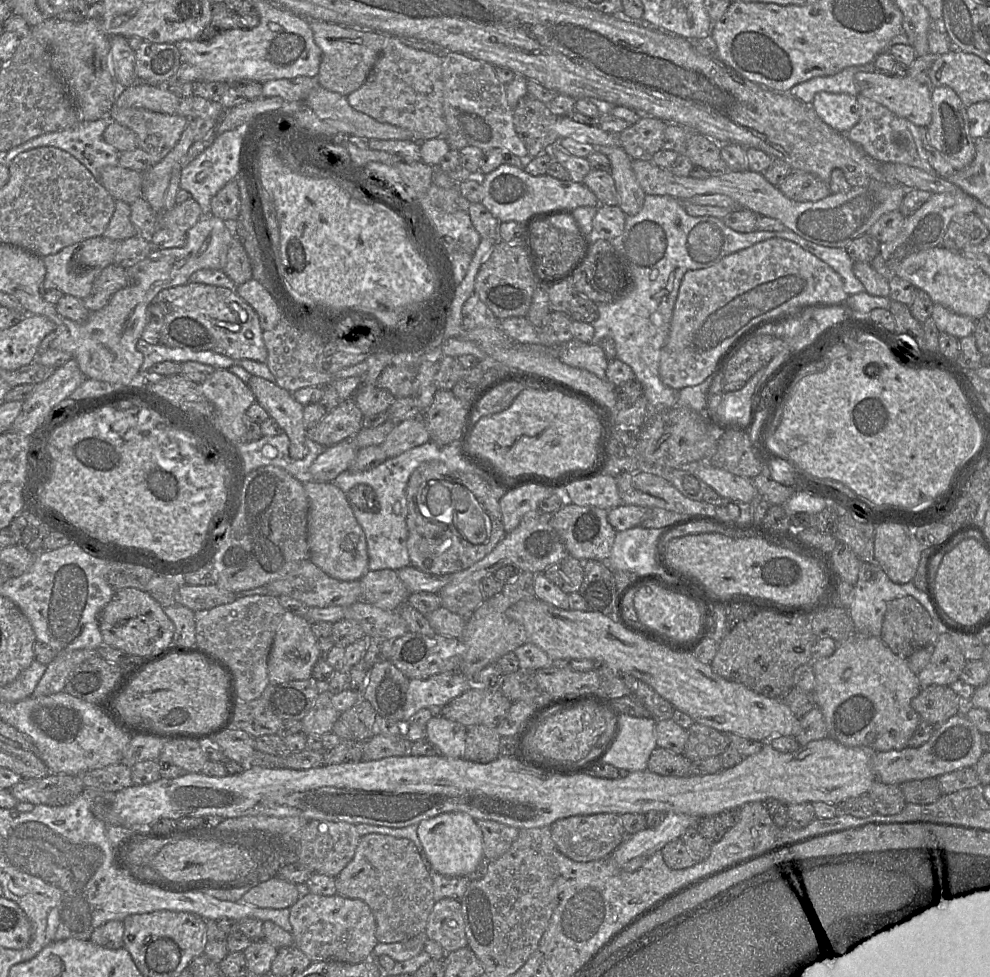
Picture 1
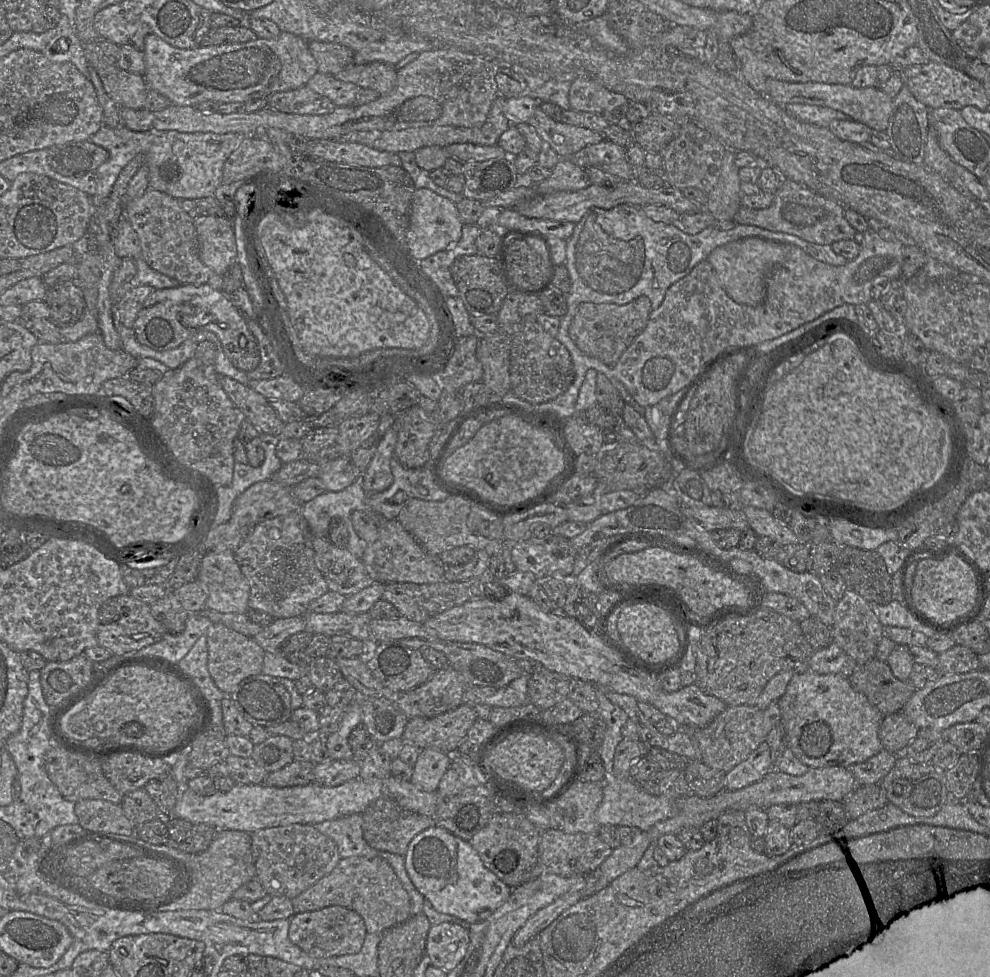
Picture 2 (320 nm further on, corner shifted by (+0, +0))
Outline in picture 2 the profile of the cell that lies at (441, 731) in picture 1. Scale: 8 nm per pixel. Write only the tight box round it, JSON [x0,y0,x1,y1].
[410,748,452,792]

